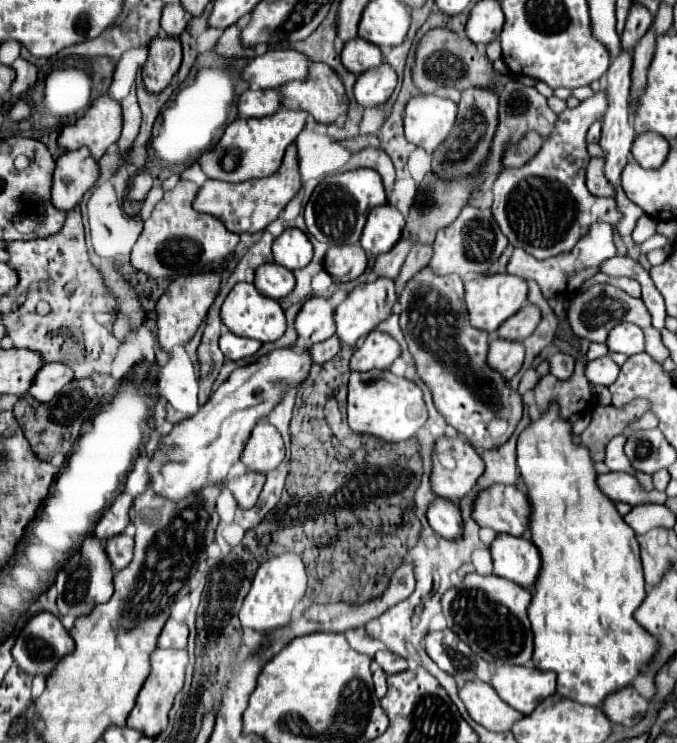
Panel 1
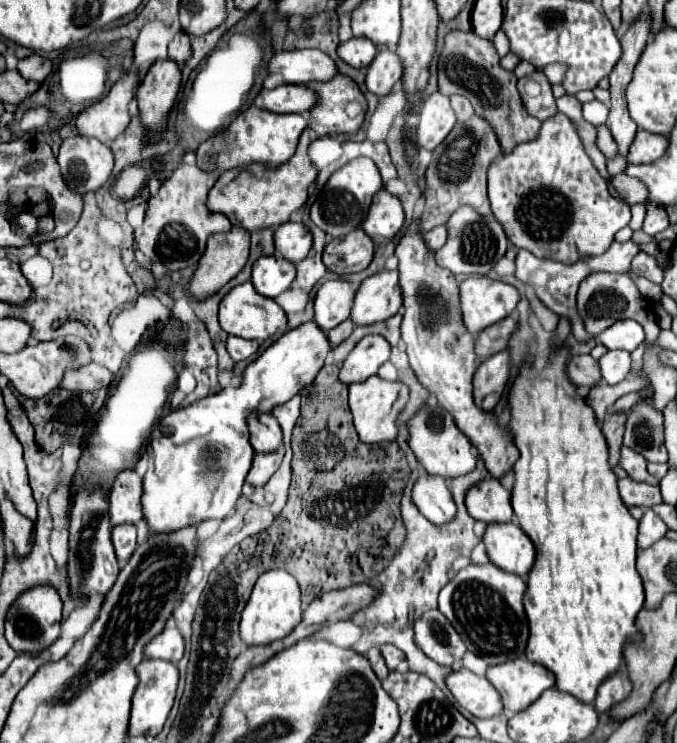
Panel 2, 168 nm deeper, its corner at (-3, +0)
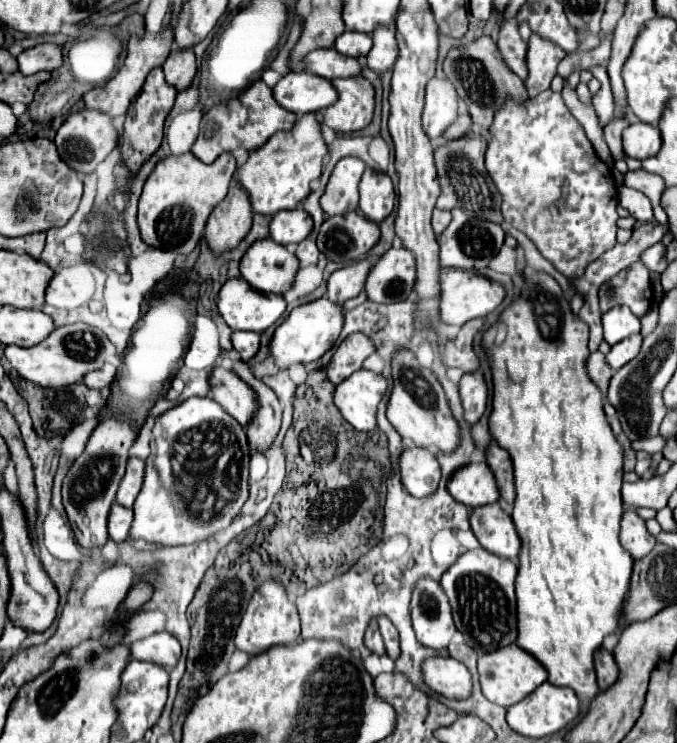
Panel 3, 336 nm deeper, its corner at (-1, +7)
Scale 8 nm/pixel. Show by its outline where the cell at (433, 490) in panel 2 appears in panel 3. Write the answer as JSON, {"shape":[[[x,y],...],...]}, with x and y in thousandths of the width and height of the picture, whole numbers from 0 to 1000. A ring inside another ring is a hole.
{"shape":[[[600,600],[591,614],[591,638],[597,657],[614,668],[626,670],[644,662],[650,649],[650,624],[641,608],[629,603]]]}

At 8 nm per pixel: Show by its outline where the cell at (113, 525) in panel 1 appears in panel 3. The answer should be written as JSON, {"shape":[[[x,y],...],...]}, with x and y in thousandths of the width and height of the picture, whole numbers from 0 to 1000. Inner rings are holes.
{"shape":[[[189,616],[183,643],[174,654],[171,678],[183,681],[183,684],[195,684],[195,678],[210,657],[210,649],[213,649],[213,622],[204,616]]]}

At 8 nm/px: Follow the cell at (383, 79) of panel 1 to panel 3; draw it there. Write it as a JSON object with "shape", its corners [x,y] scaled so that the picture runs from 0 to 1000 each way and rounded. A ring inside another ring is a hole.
{"shape":[[[558,38],[558,43],[552,43],[549,48],[552,62],[541,75],[544,92],[555,100],[567,100],[573,94],[582,92],[585,78],[588,78],[588,59],[585,59],[585,48],[582,40],[576,38]]]}

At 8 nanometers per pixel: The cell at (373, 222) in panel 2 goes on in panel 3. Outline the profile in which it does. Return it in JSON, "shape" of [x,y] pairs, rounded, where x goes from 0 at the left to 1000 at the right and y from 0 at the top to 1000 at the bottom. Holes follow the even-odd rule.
{"shape":[[[544,226],[532,242],[532,283],[552,301],[567,299],[585,275],[585,261],[573,234]]]}

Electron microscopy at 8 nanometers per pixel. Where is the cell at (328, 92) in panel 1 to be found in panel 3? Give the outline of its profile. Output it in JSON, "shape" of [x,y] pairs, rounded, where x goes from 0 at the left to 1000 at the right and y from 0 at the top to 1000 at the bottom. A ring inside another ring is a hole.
{"shape":[[[517,102],[517,105],[496,105],[490,108],[493,118],[499,121],[499,135],[479,145],[479,167],[487,170],[493,178],[526,178],[547,167],[549,151],[552,151],[552,118],[549,113],[535,102]]]}

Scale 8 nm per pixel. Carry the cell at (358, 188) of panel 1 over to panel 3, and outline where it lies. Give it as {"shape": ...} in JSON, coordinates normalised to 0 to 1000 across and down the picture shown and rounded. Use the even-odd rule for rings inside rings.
{"shape":[[[511,210],[493,223],[482,258],[473,266],[482,291],[502,291],[529,280],[529,248],[538,229],[541,221],[526,210]]]}

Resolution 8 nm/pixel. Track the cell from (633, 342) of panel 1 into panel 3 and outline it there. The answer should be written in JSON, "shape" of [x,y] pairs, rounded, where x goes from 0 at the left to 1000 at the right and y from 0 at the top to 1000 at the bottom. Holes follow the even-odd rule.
{"shape":[[[904,415],[901,420],[889,423],[889,439],[892,439],[892,458],[901,466],[945,447],[945,431],[934,425],[931,415]]]}

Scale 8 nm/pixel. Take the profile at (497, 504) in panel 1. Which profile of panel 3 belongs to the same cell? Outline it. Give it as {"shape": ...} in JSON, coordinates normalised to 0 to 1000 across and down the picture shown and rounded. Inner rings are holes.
{"shape":[[[718,622],[679,630],[671,638],[671,646],[665,646],[665,665],[671,673],[688,678],[691,684],[718,681],[739,673],[733,643]]]}

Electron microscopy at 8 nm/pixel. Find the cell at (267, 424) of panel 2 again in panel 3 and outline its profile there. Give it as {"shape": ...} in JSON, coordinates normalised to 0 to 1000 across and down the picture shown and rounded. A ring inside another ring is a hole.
{"shape":[[[325,493],[313,501],[313,517],[316,520],[310,533],[322,538],[322,544],[328,544],[328,549],[334,549],[334,555],[357,571],[357,576],[366,576],[366,568],[381,552],[378,528],[366,522],[366,517],[357,509],[328,498]]]}

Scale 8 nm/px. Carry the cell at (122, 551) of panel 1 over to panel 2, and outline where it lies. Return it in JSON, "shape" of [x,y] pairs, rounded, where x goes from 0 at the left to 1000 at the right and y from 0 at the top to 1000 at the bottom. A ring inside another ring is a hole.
{"shape":[[[177,707],[177,709],[165,709],[165,731],[171,739],[171,750],[177,755],[192,752],[192,747],[201,739],[201,709],[198,707]]]}

